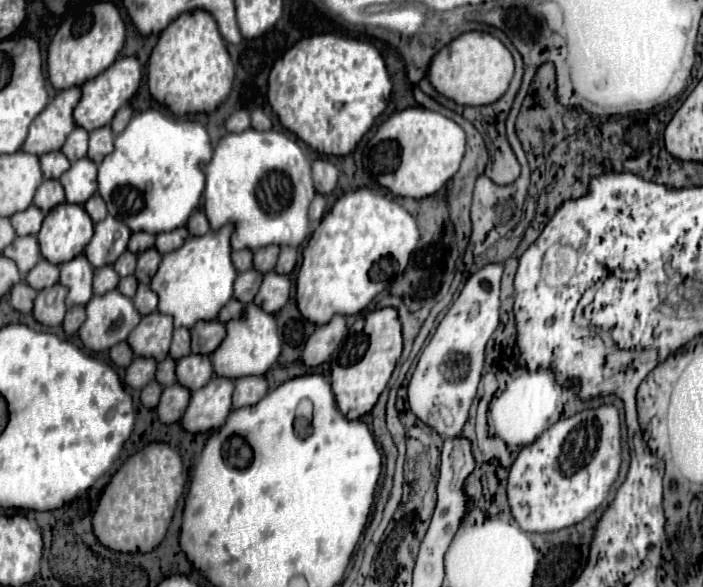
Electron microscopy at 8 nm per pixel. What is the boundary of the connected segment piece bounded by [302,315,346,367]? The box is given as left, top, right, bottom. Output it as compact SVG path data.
M334 315L326 325L318 327L308 337L304 353L302 353L304 365L316 367L316 365L324 363L334 353L334 349L340 345L344 335L346 335L346 317Z

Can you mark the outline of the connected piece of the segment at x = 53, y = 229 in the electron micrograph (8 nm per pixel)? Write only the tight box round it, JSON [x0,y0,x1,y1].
[38,203,94,265]

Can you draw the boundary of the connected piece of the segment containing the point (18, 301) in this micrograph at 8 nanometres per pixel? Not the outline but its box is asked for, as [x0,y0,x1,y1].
[10,281,36,313]

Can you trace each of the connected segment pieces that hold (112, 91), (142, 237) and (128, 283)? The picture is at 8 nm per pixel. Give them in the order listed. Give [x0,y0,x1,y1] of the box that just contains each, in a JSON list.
[[74,57,142,131],[128,231,154,255],[118,275,138,297]]

